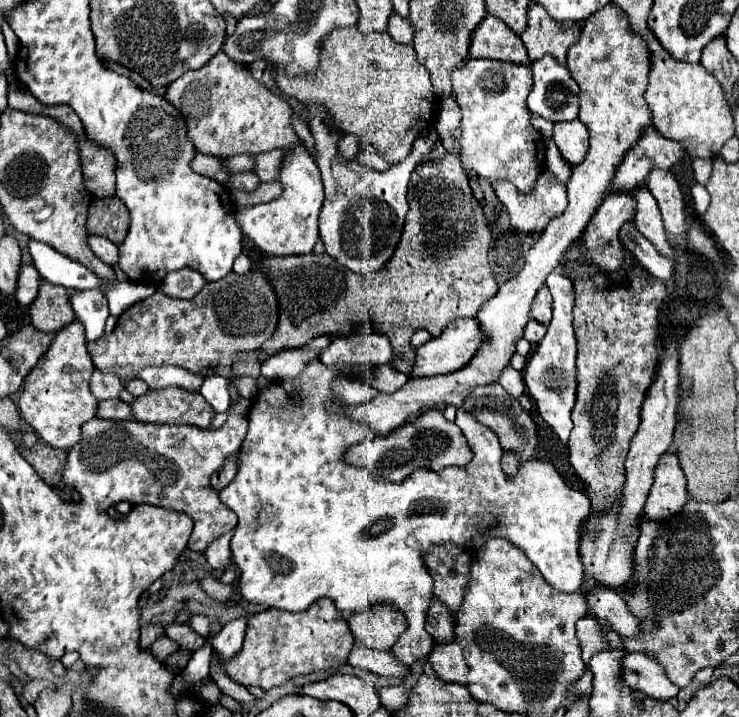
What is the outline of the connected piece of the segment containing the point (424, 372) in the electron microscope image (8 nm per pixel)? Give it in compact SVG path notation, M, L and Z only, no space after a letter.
M454 318L454 322L450 322L450 326L446 326L442 336L432 338L430 342L426 342L418 348L412 346L412 350L416 354L412 376L418 378L418 376L438 376L438 374L456 372L470 362L470 358L480 350L480 346L486 340L488 340L488 336L482 332L476 318Z

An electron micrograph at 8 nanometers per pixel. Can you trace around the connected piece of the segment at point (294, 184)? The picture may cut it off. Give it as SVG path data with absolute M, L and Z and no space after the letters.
M296 142L284 150L284 160L280 164L278 182L282 184L282 194L278 200L242 208L236 212L236 220L242 232L268 256L292 256L310 254L318 236L318 214L324 202L324 188L320 170L306 150L304 142Z

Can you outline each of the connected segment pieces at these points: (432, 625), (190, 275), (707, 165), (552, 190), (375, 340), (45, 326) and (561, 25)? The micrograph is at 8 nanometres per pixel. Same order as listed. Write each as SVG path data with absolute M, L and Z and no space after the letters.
M432 598L430 606L428 606L426 632L434 638L434 642L452 642L450 638L454 638L452 612L438 598Z
M184 268L184 270L170 272L162 280L160 288L164 294L168 294L172 298L194 298L202 290L204 284L206 284L206 280L200 272Z
M694 160L692 170L694 170L696 182L706 184L710 180L710 174L712 174L712 160Z
M550 170L542 172L542 176L538 178L538 182L530 194L518 194L518 190L508 182L494 184L494 190L496 190L498 200L506 206L512 226L522 232L542 232L548 226L548 222L554 216L562 214L562 210L566 208L566 186L560 184Z
M358 334L348 338L336 338L320 356L320 362L328 366L352 366L352 364L386 364L396 358L390 340L382 334Z
M40 280L40 290L30 304L32 326L44 332L58 332L74 320L74 310L70 306L70 294L66 288Z
M532 4L528 10L528 28L520 38L532 62L540 60L544 54L552 54L558 62L566 64L566 52L578 42L580 26L574 22L556 22L542 6Z

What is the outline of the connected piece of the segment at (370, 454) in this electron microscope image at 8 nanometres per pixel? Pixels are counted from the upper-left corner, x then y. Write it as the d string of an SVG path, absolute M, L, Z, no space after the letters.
M428 410L418 416L414 422L400 426L388 436L376 436L372 440L364 440L348 448L346 462L352 466L362 466L372 472L376 480L384 482L402 482L408 478L408 470L428 468L428 470L442 470L446 466L466 466L472 460L472 450L462 434L462 430L444 418L438 410Z

